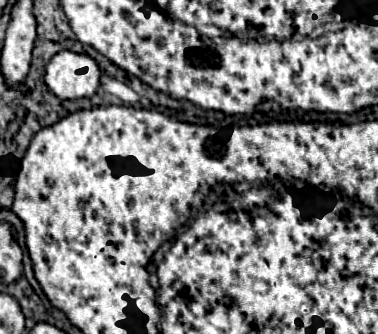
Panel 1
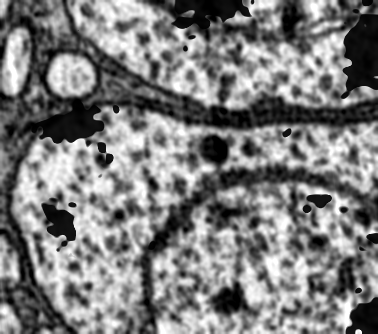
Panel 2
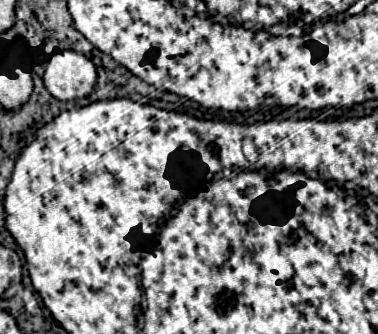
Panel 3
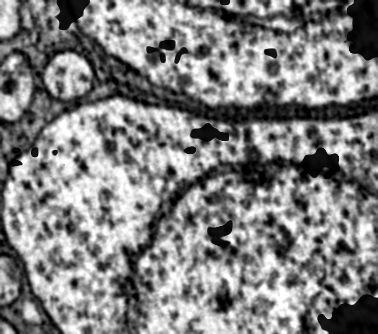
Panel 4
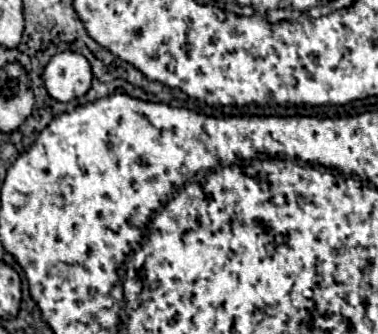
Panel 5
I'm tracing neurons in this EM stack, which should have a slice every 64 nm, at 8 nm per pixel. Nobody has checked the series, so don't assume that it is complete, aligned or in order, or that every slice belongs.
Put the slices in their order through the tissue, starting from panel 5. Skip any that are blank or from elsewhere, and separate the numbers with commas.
5, 4, 3, 2, 1

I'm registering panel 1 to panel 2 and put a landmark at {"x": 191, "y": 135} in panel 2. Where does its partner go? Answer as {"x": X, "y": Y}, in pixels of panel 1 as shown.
{"x": 191, "y": 135}

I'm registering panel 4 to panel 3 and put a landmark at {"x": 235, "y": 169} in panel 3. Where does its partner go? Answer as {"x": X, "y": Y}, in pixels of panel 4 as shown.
{"x": 235, "y": 169}

